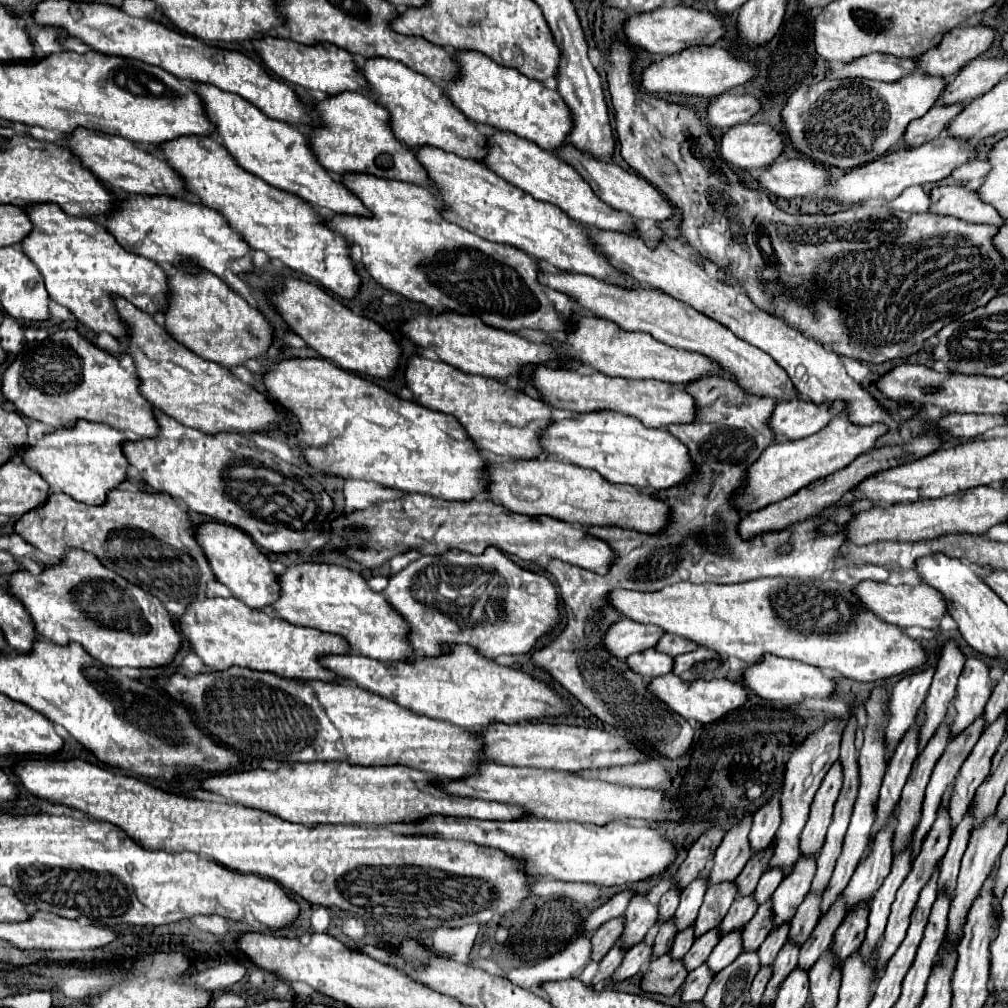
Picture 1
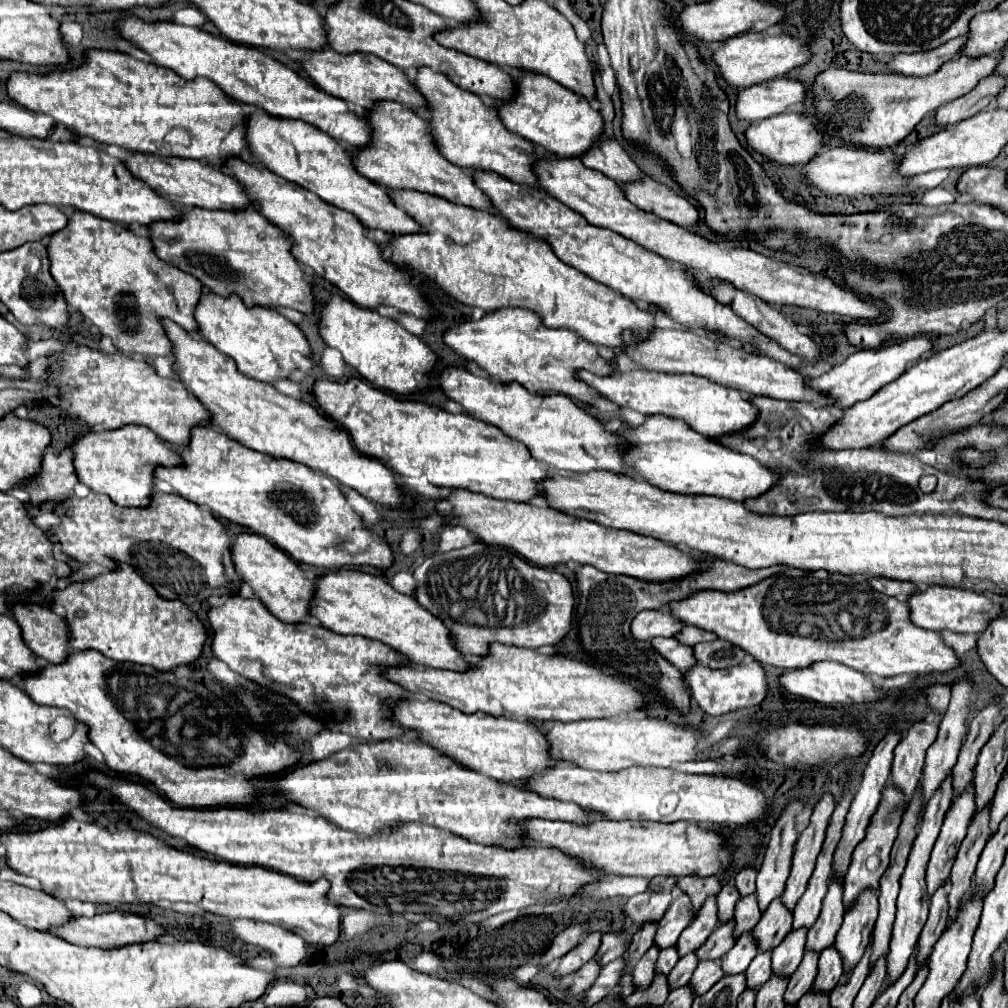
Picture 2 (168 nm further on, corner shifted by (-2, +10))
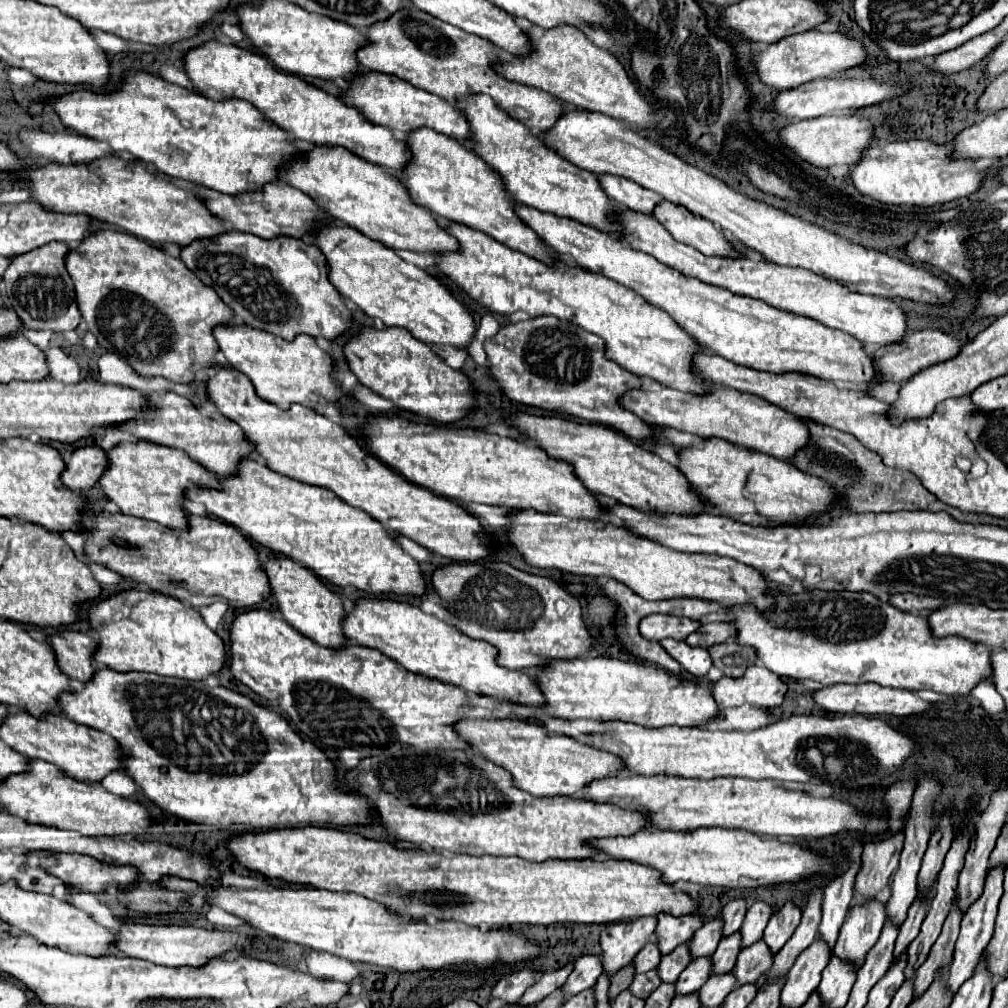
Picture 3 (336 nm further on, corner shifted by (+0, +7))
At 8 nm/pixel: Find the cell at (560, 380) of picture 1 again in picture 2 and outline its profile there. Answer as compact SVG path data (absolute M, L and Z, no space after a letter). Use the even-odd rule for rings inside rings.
M584 369L576 371L576 375L584 383L588 383L588 387L596 389L604 399L612 401L618 407L630 407L644 415L660 413L672 419L682 419L704 437L716 437L744 429L754 423L758 413L746 399L742 399L740 391L712 383L696 375L672 375L656 371L626 371L626 373L614 371L612 375L600 377Z

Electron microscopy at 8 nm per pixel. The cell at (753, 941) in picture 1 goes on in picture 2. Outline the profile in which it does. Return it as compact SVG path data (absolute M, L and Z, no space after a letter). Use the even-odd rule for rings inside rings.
M748 931L748 935L740 935L740 939L736 939L734 947L722 959L724 973L726 975L744 973L750 961L756 957L756 953L758 953L758 947L756 947L756 939L752 939L752 931Z

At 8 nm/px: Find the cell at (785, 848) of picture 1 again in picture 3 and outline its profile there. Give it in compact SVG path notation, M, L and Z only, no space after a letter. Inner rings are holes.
M754 902L748 908L748 914L744 918L744 924L740 928L742 934L742 948L752 946L754 942L758 942L762 938L762 932L768 924L768 918L772 916L772 908L766 902Z

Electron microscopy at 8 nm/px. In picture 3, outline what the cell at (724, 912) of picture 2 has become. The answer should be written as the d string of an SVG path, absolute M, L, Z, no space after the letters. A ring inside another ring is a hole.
M716 918L706 922L700 930L696 930L696 934L690 940L688 948L690 948L692 960L700 956L712 956L720 938L722 938L722 920Z

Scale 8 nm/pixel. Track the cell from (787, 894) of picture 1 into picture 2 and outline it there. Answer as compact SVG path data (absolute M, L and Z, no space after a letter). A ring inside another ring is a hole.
M776 897L770 905L768 911L762 913L762 919L754 927L754 937L758 939L758 947L762 951L774 949L784 935L792 929L792 911L780 903L780 897Z

